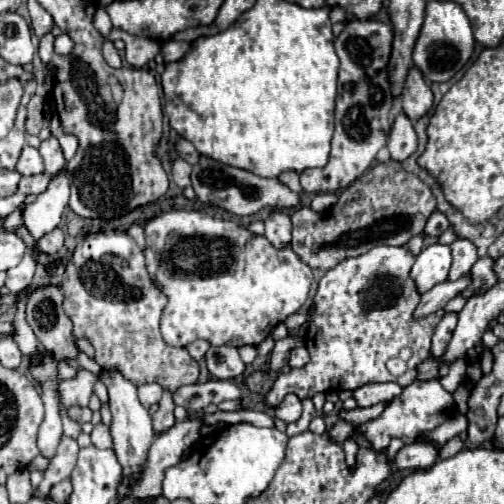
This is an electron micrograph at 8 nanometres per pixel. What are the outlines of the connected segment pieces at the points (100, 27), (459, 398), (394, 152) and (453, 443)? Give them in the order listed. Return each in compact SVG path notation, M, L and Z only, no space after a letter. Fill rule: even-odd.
M99 6L94 15L93 23L95 28L104 36L107 37L113 26L109 15L102 6Z
M461 384L455 392L453 392L453 398L455 398L455 404L457 404L457 410L459 412L467 412L467 392L469 388L465 384Z
M399 114L395 118L387 148L391 152L391 160L397 162L405 162L417 150L417 134L413 130L413 122L405 114Z
M458 436L450 439L443 446L439 447L439 458L446 459L454 456L463 448L463 442Z

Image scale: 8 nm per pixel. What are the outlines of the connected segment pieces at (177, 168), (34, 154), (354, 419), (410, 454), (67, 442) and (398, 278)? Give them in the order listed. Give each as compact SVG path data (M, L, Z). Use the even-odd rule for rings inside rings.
M175 158L175 162L173 162L173 180L181 190L191 184L189 176L191 176L191 164L187 164L183 158Z
M25 146L23 152L21 152L21 158L17 162L17 170L23 176L31 176L31 174L43 172L43 158L41 158L39 150L31 148L31 146Z
M387 402L369 406L369 408L355 408L355 410L349 410L349 412L341 410L341 418L351 422L351 424L355 424L355 426L359 426L359 424L365 424L369 420L375 420L385 410L385 406L387 406Z
M411 442L411 444L405 444L395 454L395 466L399 470L423 470L423 468L431 468L435 462L437 462L435 444Z
M63 436L57 446L57 454L53 456L49 468L43 472L43 482L35 488L37 498L47 498L49 488L53 484L57 484L57 480L63 480L71 474L75 462L77 462L77 452L79 452L77 442L69 436Z
M377 246L369 250L367 254L345 258L335 268L327 270L325 276L319 280L317 294L313 298L311 314L309 314L309 328L305 334L305 346L311 354L311 360L307 366L299 370L291 370L287 374L279 374L271 392L267 394L267 404L277 406L287 394L303 394L305 398L311 398L317 392L339 392L339 390L357 390L365 384L373 382L397 382L399 386L409 386L417 378L419 364L429 356L429 344L435 326L445 316L445 310L437 310L435 314L415 318L413 312L421 300L421 292L417 290L415 280L411 278L411 266L415 262L415 256L407 246ZM403 346L409 346L413 350L413 356L407 362L407 372L399 378L391 376L385 368L385 362L399 354Z

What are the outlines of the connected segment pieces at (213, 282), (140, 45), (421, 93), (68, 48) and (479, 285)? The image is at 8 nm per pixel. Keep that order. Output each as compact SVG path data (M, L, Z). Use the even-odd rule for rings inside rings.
M175 210L151 218L143 228L147 238L145 260L149 274L157 288L169 298L161 316L161 336L171 346L187 346L199 338L207 340L211 346L257 346L277 324L295 314L309 296L313 270L293 252L293 248L289 244L285 248L275 248L265 236L251 234L233 220L213 218L197 210Z
M119 34L119 38L125 42L125 60L135 66L135 68L143 68L149 60L153 60L159 54L159 42L153 42L151 38L143 38L143 36L133 36L133 34Z
M411 68L405 78L405 86L401 92L401 106L403 106L403 112L413 122L423 118L433 106L431 88L425 84L425 80L417 68Z
M61 32L59 36L55 36L55 52L59 56L71 54L73 52L73 46L75 46L75 40L67 32Z
M489 256L479 258L479 260L477 260L477 264L473 264L473 268L471 268L473 284L471 284L465 292L461 292L461 296L469 298L469 296L473 296L473 294L487 292L493 284L497 284L497 276L493 274L491 266L493 266L493 260L491 260Z

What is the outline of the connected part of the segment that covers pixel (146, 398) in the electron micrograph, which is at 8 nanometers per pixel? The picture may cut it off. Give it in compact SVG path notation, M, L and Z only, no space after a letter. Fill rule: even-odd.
M143 384L139 386L139 400L145 408L149 408L151 404L157 404L157 400L161 398L163 388L159 384Z

